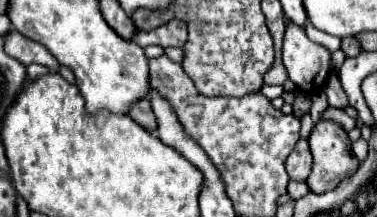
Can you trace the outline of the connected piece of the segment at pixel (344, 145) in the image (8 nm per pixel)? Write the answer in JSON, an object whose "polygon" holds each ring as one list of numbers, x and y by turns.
{"polygon":[[318,121,318,125,312,129,310,133,310,149,314,155,314,165,312,165,312,173,308,177,308,187,312,193,326,193,338,187,340,181,348,179,352,173,356,173,358,169,358,159,350,153,350,139,346,135,346,131,334,123,334,121]]}

